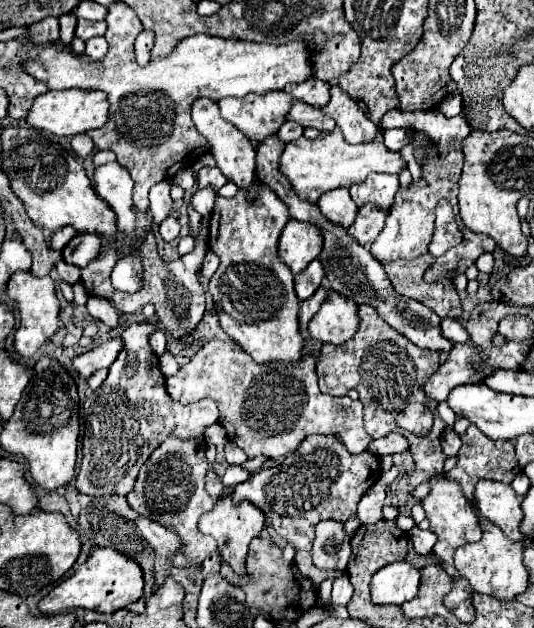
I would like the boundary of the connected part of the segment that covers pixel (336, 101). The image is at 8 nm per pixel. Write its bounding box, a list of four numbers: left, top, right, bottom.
[324,86,378,144]

